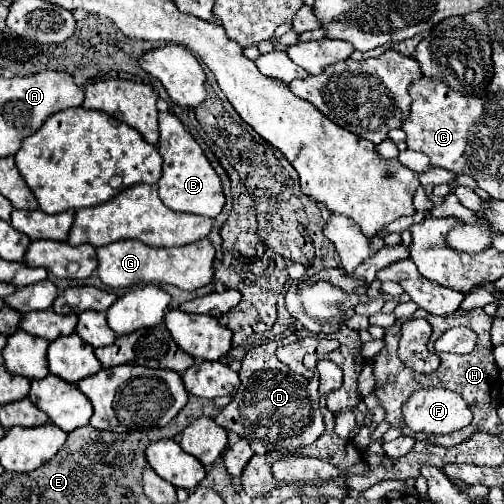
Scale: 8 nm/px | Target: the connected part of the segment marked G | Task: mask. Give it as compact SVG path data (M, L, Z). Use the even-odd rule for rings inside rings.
M209 238L179 248L149 248L139 240L119 240L97 248L97 274L109 288L129 288L141 284L173 284L181 290L197 290L213 278L215 248Z

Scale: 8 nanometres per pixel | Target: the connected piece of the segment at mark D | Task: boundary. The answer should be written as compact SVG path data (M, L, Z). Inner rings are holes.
M277 342L251 348L241 366L241 386L235 392L231 404L227 404L215 418L219 426L239 434L249 442L255 454L267 452L293 452L307 444L313 444L325 430L323 416L319 412L319 372L313 378L303 378L285 368L275 358Z

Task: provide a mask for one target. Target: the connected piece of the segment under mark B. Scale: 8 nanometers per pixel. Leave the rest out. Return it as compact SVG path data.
M159 112L159 154L163 158L163 176L157 182L161 202L173 212L189 212L207 218L215 218L225 204L225 196L221 190L221 180L213 166L209 164L201 146L193 140L193 136L185 130L177 116L169 112Z

